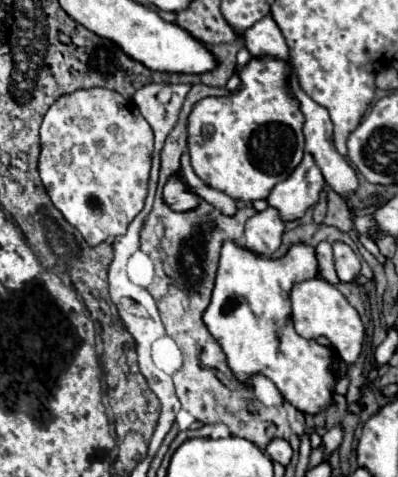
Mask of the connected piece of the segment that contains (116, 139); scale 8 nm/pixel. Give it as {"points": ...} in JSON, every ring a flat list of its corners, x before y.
{"points":[[91,87,61,95,45,113,41,123,41,153,37,171,51,203,61,211,65,221,83,235,89,247,97,247,99,243,125,235,129,223,141,213,147,197,151,155,151,127,147,125,139,109,135,109,135,103,131,99,125,99,117,91]]}

